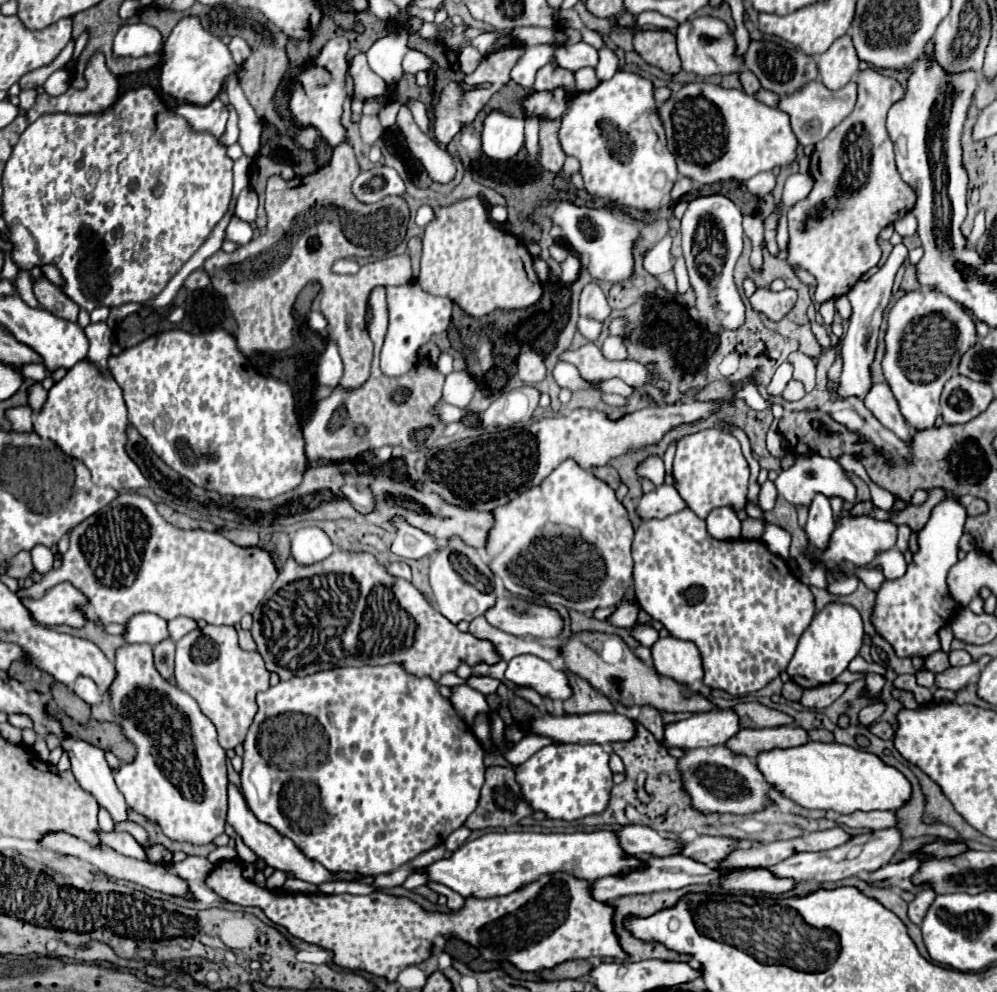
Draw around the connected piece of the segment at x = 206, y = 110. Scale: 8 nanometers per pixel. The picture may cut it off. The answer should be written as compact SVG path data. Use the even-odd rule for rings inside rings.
M214 98L206 106L178 104L176 108L172 108L172 112L182 116L194 132L210 132L214 136L220 136L224 132L228 120L228 110L218 98Z

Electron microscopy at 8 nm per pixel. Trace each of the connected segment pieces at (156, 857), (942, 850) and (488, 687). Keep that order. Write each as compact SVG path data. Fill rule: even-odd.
M154 844L154 846L150 846L150 848L146 848L146 854L148 854L148 858L152 860L152 862L166 862L166 864L170 864L170 852L164 848L164 846L160 846L160 844Z
M936 840L936 842L920 848L920 852L926 852L926 854L930 854L930 856L934 856L934 858L956 856L956 854L960 854L960 852L964 852L964 850L968 850L964 844L944 844L942 840Z
M472 674L472 676L466 680L466 684L468 684L470 688L482 692L482 694L494 694L494 692L498 690L498 684L500 684L500 682L498 682L496 678L490 678L490 676L476 676L476 674Z

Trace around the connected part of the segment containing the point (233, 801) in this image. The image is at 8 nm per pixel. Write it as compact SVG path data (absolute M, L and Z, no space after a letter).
M228 784L228 824L236 830L236 834L242 838L242 842L258 856L262 858L268 866L276 868L276 870L282 870L286 874L292 874L300 880L306 880L306 882L312 882L312 884L322 884L322 882L338 882L338 880L344 880L344 882L362 882L362 884L372 884L374 882L374 876L370 874L344 874L344 872L330 872L326 870L320 862L312 862L310 858L306 858L302 854L302 850L298 850L298 846L290 840L290 838L284 838L282 834L278 834L272 826L260 822L246 806L246 800L242 796L242 792L238 790L236 784Z

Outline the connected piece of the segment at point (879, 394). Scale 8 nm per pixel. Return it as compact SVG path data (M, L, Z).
M872 384L864 398L864 406L872 412L874 418L880 420L882 426L892 430L900 440L908 442L912 438L912 430L900 414L898 402L886 384Z

